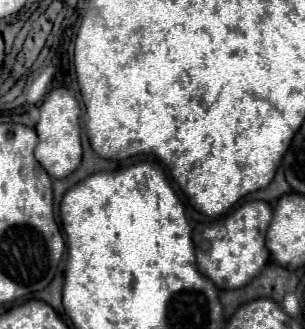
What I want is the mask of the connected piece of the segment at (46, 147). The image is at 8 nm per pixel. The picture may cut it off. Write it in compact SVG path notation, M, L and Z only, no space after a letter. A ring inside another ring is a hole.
M52 89L40 107L40 119L36 123L38 145L34 155L38 163L48 171L52 179L68 177L82 161L82 145L80 145L80 107L74 95L66 89Z

